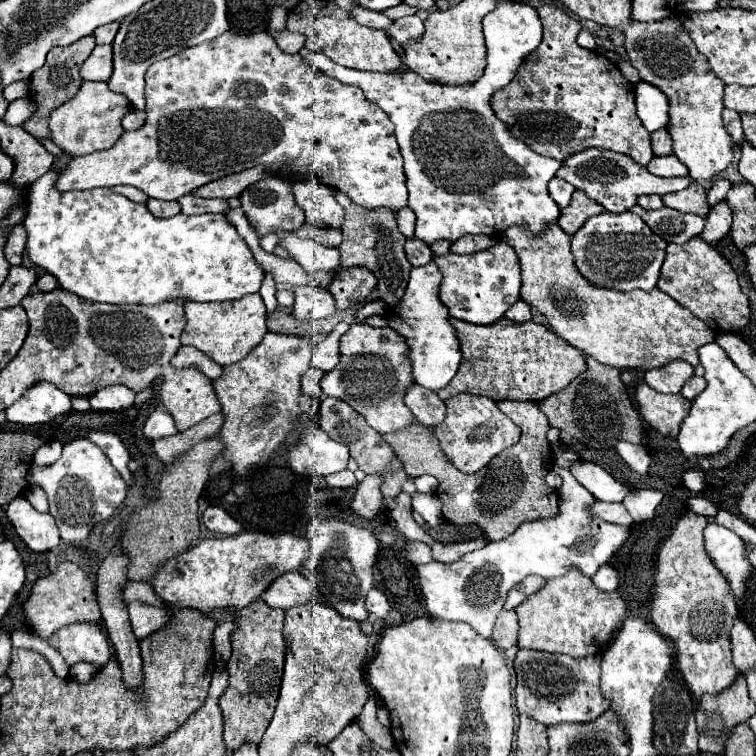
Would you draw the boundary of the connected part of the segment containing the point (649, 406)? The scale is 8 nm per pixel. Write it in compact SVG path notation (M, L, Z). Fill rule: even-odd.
M644 380L636 382L636 402L644 420L664 436L676 436L680 430L680 422L690 410L690 400L686 400L682 394L660 394L654 388L650 388Z

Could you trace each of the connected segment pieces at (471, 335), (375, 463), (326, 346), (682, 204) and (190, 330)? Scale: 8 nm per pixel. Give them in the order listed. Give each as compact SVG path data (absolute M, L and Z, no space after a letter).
M456 318L448 320L458 334L462 362L458 374L452 378L452 384L444 388L444 392L448 394L438 392L440 400L448 400L456 394L468 392L476 396L478 394L488 396L494 402L500 400L540 402L550 394L566 388L572 382L572 378L576 378L586 368L584 354L578 348L568 346L566 340L560 340L560 336L556 336L552 330L532 320L516 324L504 318L490 326L474 326Z
M324 398L320 402L320 418L318 420L320 420L320 426L324 428L324 432L332 440L346 444L350 448L350 456L358 462L362 472L378 474L382 478L382 484L380 484L382 496L398 496L398 492L402 490L402 484L408 476L404 470L390 470L390 464L394 460L394 448L384 442L382 434L378 434L374 428L370 428L366 424L364 416L360 416L354 408L350 408L346 402L342 402L338 398Z
M340 322L330 332L330 336L312 350L312 366L320 368L322 372L330 372L338 364L338 340L348 328L350 328L348 322Z
M692 182L684 192L666 194L662 196L664 206L674 208L684 214L696 214L696 216L708 216L708 202L706 202L706 190L700 182Z
M248 294L232 302L192 302L184 304L188 324L182 332L182 344L194 346L220 366L236 364L244 360L262 342L266 328L266 306L260 294Z

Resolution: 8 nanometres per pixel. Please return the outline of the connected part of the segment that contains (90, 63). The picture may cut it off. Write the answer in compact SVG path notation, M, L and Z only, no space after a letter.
M96 46L92 54L88 56L86 64L80 68L80 76L84 80L104 80L108 82L112 78L112 66L114 64L114 54L112 46Z

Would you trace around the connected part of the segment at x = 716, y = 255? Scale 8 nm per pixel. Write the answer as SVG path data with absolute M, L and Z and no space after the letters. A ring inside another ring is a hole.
M700 236L686 244L668 244L666 258L662 264L658 288L680 302L686 310L696 314L716 334L742 332L750 324L750 304L746 294L740 290L738 276L726 258Z

